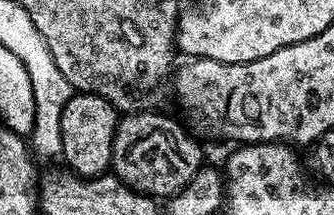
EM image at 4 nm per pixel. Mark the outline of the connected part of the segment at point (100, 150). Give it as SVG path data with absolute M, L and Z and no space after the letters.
M72 93L71 99L61 112L62 161L67 161L66 169L80 178L97 178L112 169L113 140L121 115L101 96Z

